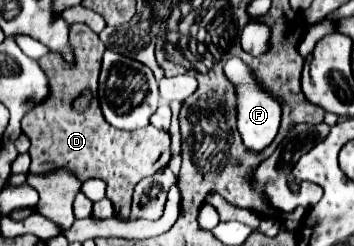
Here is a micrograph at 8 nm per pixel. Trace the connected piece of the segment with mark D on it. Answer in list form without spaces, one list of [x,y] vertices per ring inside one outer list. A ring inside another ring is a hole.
[[[70,26],[70,48],[72,48],[72,54],[74,54],[74,62],[66,62],[62,54],[54,54],[54,52],[50,52],[44,58],[40,58],[40,66],[44,68],[44,72],[48,74],[48,80],[50,80],[50,96],[48,96],[48,100],[36,104],[22,120],[22,130],[24,130],[24,134],[28,134],[28,138],[32,142],[32,146],[30,146],[30,158],[32,158],[30,172],[32,174],[42,174],[42,172],[50,172],[50,170],[54,170],[58,166],[68,166],[82,182],[88,180],[88,178],[102,178],[108,184],[108,198],[114,204],[116,216],[126,220],[130,216],[130,202],[132,202],[134,186],[142,178],[156,174],[162,166],[168,164],[168,158],[170,158],[168,156],[170,136],[162,128],[154,128],[154,124],[152,124],[154,114],[150,119],[150,124],[153,126],[146,126],[146,128],[140,128],[140,130],[124,132],[124,130],[116,130],[114,126],[108,126],[108,122],[102,116],[100,102],[96,98],[98,74],[100,74],[104,44],[100,44],[98,34],[94,34],[88,26]],[[84,88],[94,90],[92,106],[84,114],[76,114],[76,112],[72,112],[70,106],[72,106],[72,100],[76,96],[80,96],[80,92]]]

